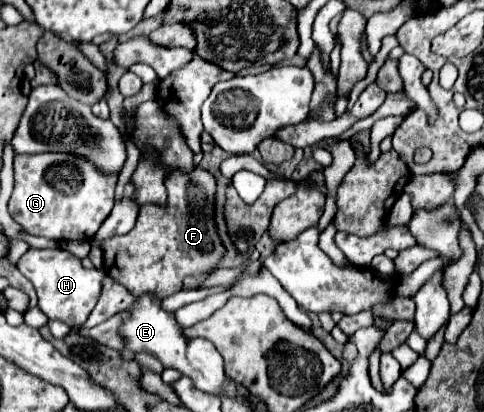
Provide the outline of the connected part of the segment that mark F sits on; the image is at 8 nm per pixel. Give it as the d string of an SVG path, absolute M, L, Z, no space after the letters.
M198 167L190 173L172 171L164 185L168 191L168 201L164 205L142 205L132 231L108 237L100 243L106 275L122 283L132 295L156 293L164 299L180 291L186 277L212 273L226 253L214 225L214 175Z

